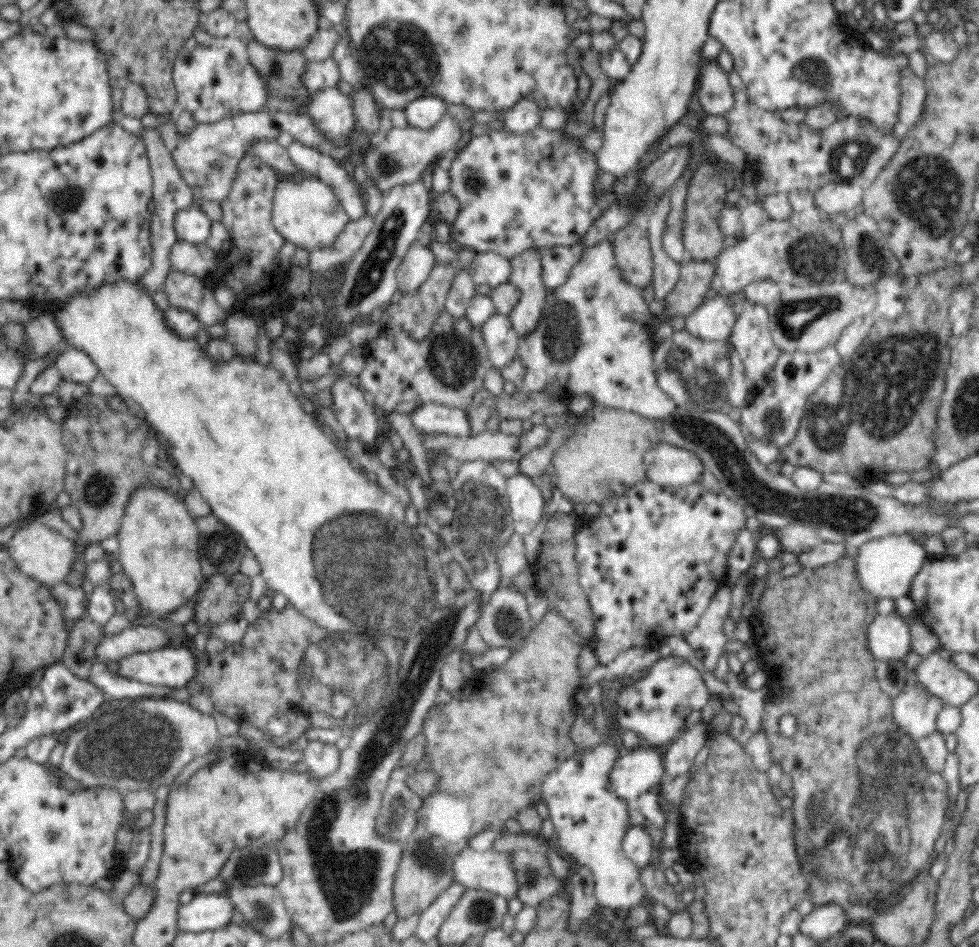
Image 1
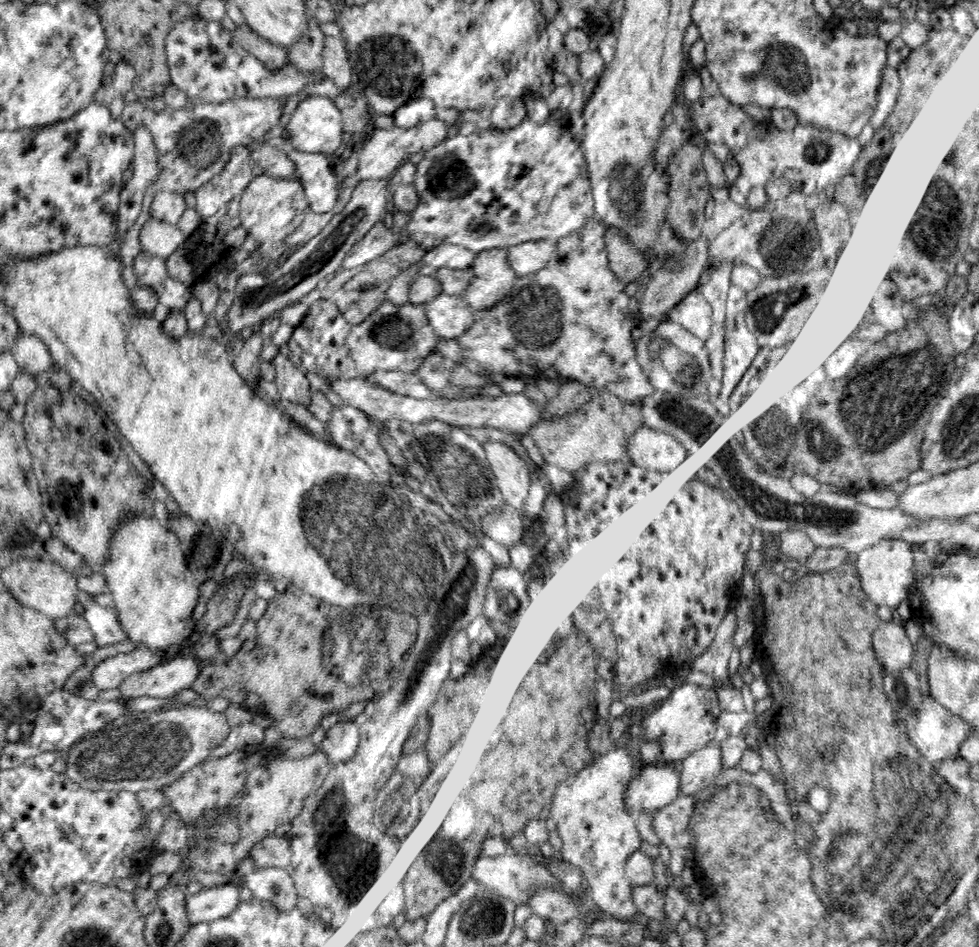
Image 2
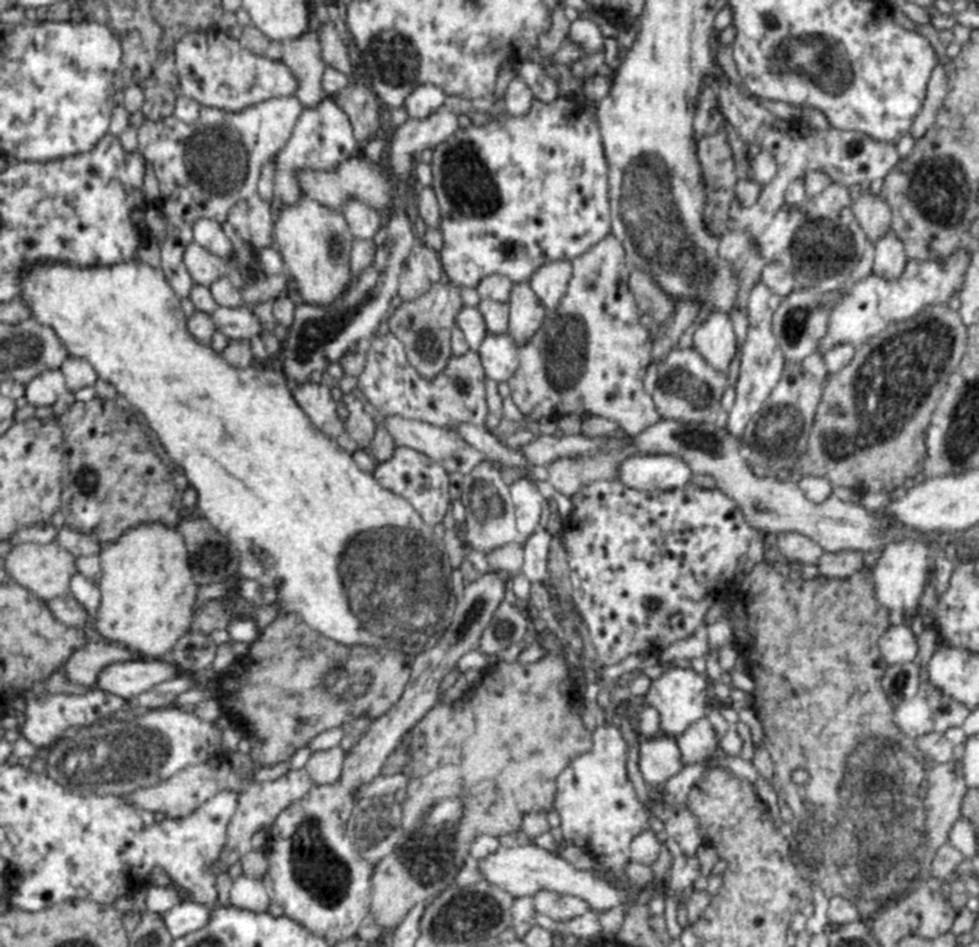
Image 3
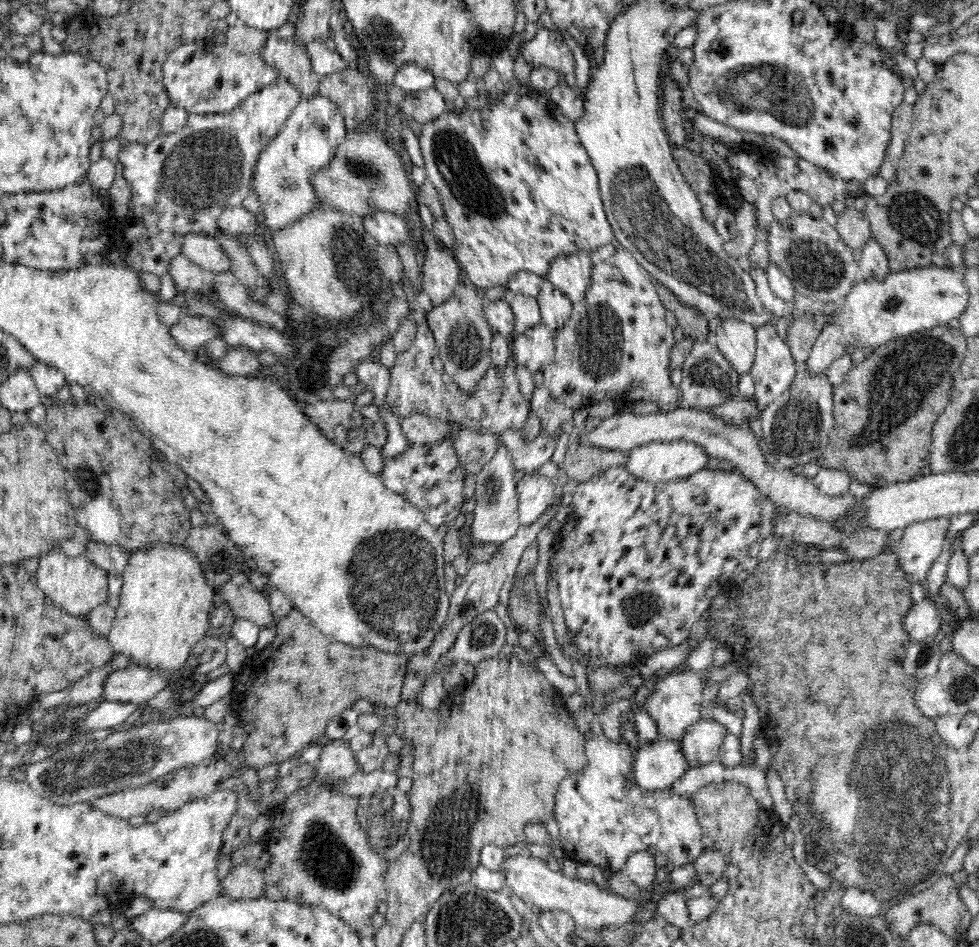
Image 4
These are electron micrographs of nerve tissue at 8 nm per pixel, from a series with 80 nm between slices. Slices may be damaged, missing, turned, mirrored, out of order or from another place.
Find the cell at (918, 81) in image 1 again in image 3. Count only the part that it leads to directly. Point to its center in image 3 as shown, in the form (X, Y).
(937, 89)

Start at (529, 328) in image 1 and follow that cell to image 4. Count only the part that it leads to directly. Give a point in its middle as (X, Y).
(556, 307)

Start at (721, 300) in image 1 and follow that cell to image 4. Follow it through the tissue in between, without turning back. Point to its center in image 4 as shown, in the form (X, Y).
(737, 341)

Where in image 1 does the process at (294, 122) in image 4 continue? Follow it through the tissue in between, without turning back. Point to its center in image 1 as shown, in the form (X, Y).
(332, 110)

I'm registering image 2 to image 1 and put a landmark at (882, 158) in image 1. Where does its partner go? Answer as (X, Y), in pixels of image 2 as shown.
(850, 149)

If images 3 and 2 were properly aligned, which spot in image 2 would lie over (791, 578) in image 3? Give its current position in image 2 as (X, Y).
(794, 575)

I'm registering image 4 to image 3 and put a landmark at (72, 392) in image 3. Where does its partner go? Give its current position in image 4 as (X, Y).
(47, 396)

